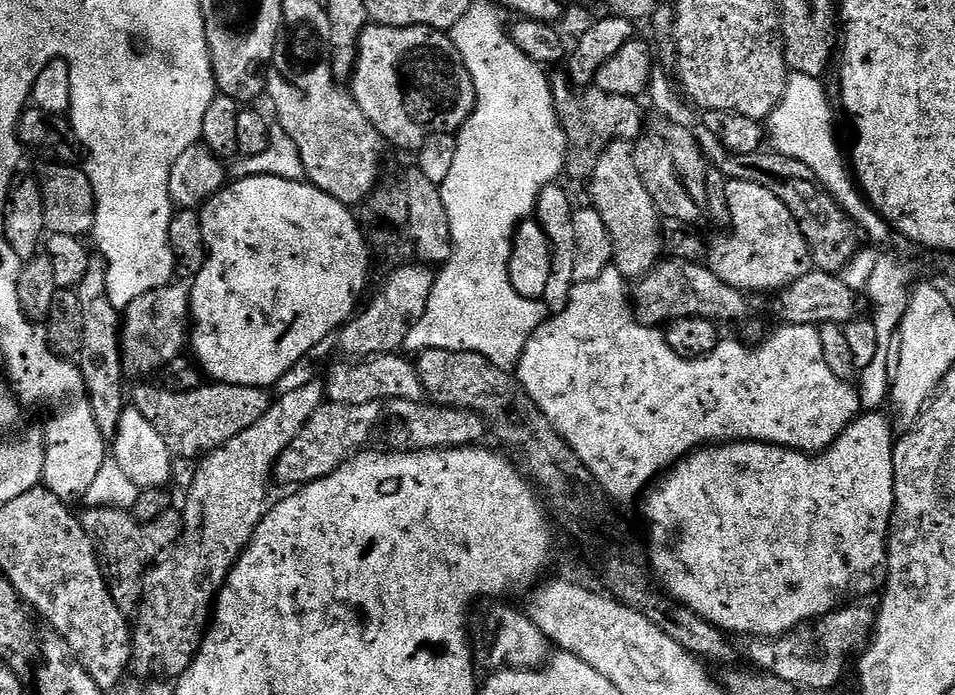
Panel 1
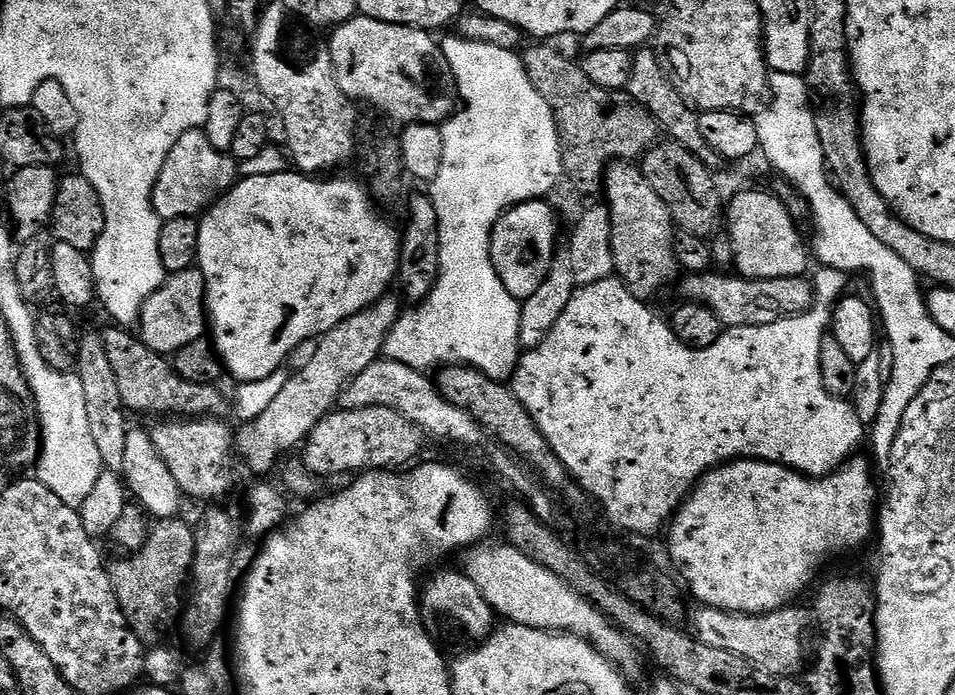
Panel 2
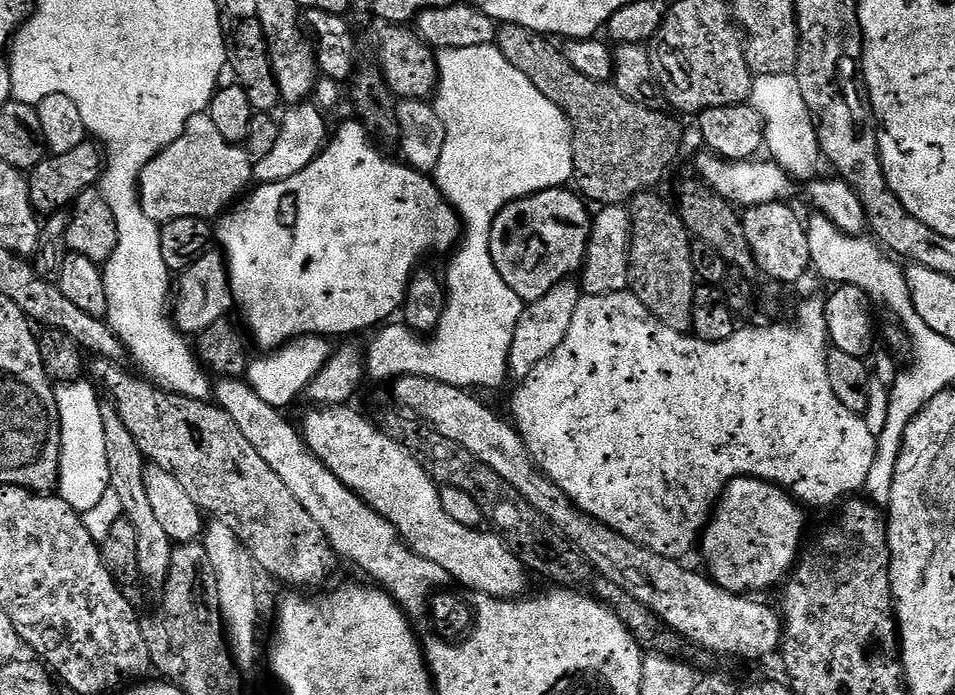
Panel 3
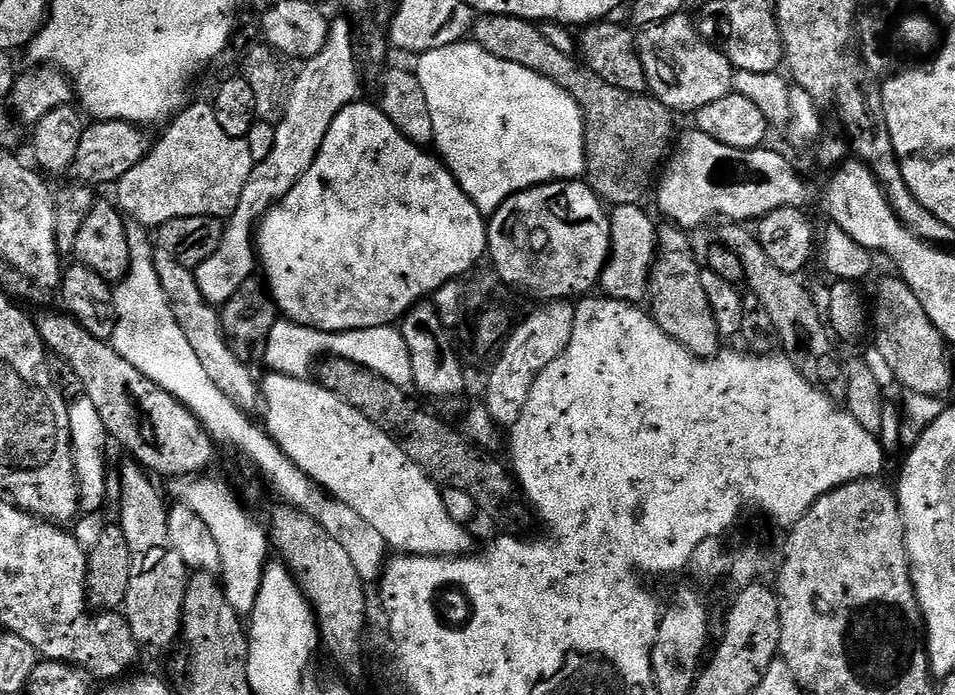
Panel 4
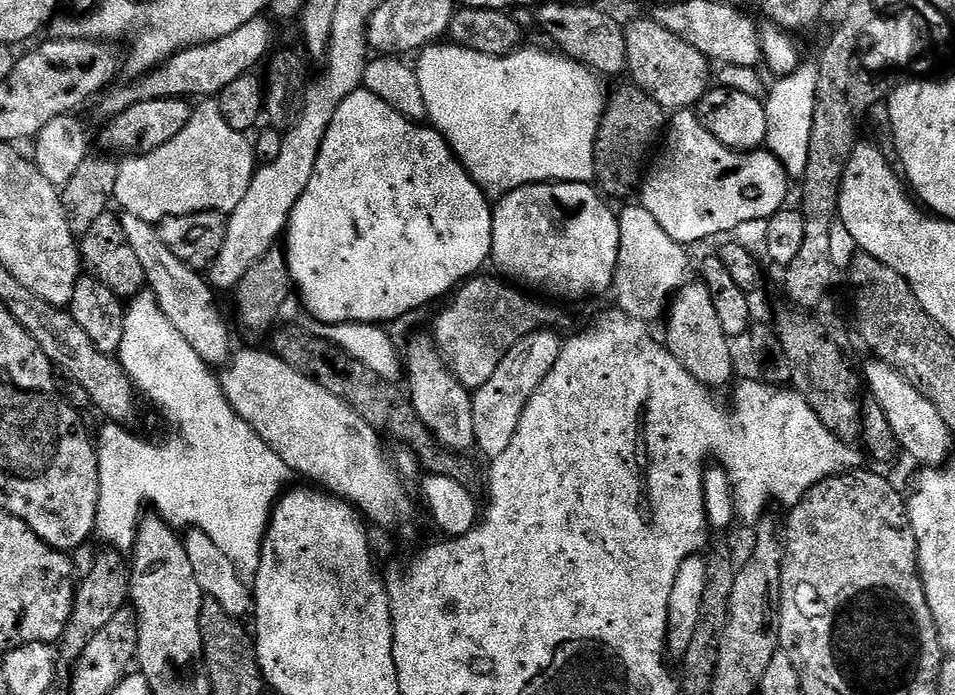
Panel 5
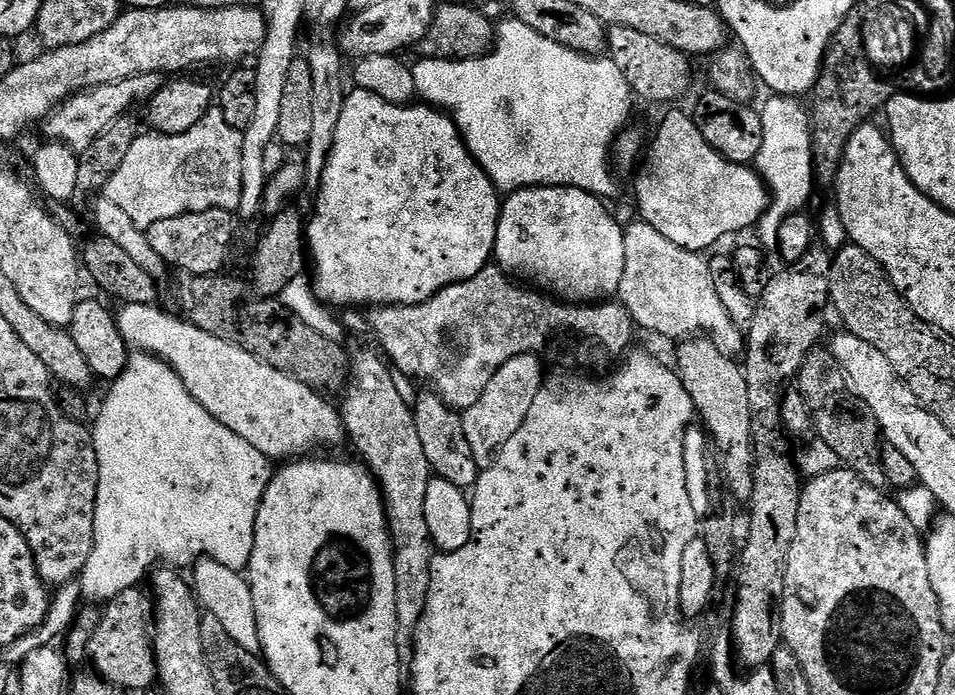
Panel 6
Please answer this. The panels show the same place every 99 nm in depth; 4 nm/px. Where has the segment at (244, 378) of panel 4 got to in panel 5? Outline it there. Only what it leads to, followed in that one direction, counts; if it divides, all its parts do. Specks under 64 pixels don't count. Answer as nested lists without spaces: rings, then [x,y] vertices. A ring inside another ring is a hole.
[[[124,212],[120,216],[120,224],[123,226],[123,232],[130,242],[131,249],[142,263],[145,283],[149,291],[154,295],[171,325],[191,342],[195,352],[205,363],[215,364],[214,362],[220,359],[223,361],[227,357],[228,334],[225,324],[219,319],[219,312],[213,305],[214,292],[211,285],[205,279],[203,281],[195,269],[188,268],[167,249],[153,223]]]

